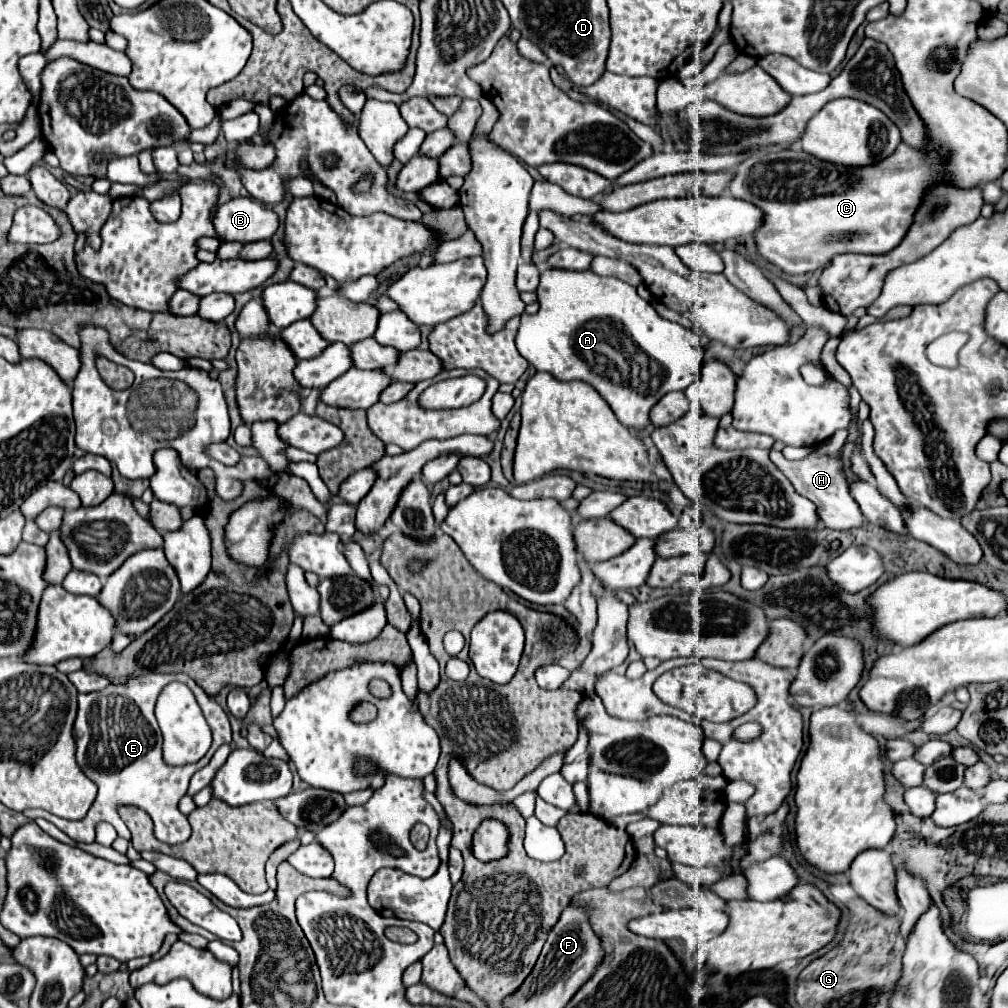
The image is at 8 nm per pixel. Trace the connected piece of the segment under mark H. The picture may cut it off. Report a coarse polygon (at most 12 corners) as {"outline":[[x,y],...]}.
{"outline":[[838,429],[806,459],[770,449],[802,497],[818,507],[824,527],[848,531],[866,523],[850,495]]}

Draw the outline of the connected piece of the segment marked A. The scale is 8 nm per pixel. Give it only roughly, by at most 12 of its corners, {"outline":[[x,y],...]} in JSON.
{"outline":[[546,269],[522,357],[628,429],[694,383],[698,331],[636,287]]}

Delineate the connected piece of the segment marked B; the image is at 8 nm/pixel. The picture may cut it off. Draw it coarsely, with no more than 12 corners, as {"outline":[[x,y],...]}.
{"outline":[[230,199],[212,223],[222,243],[270,239],[276,213],[252,199]]}

